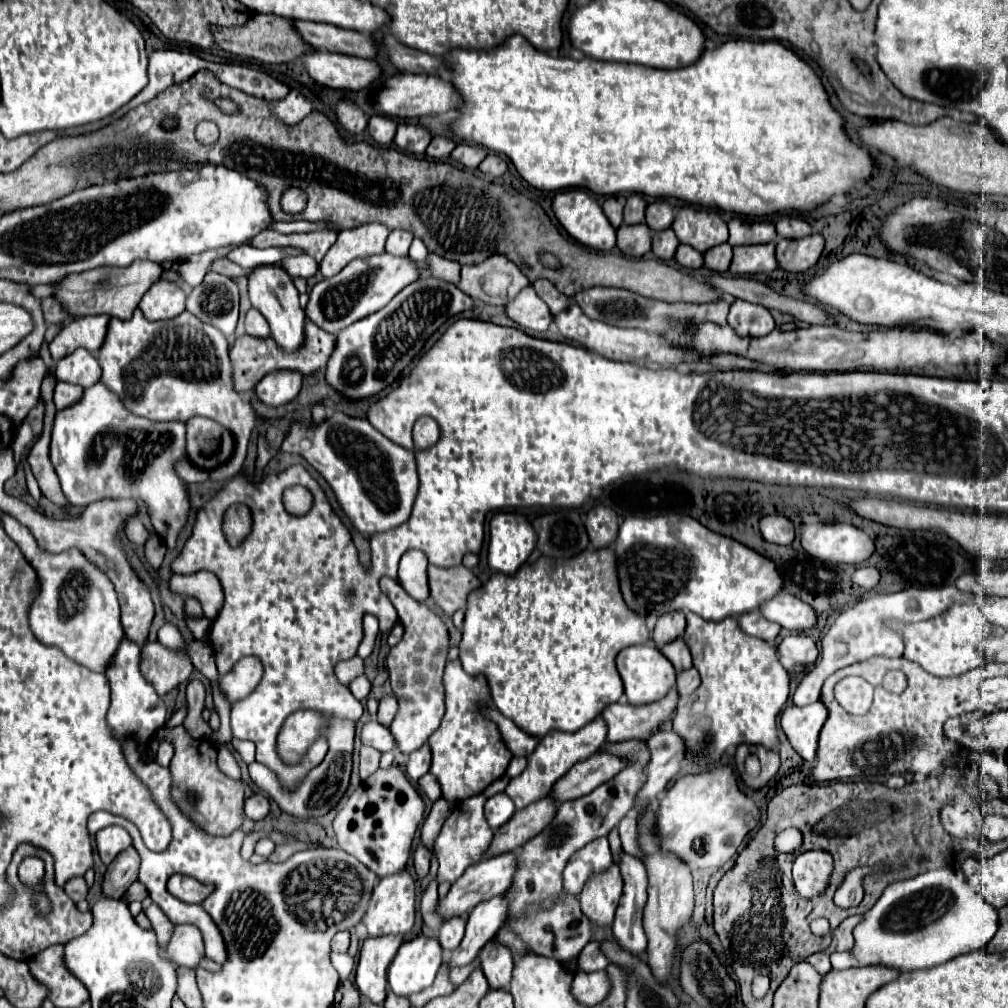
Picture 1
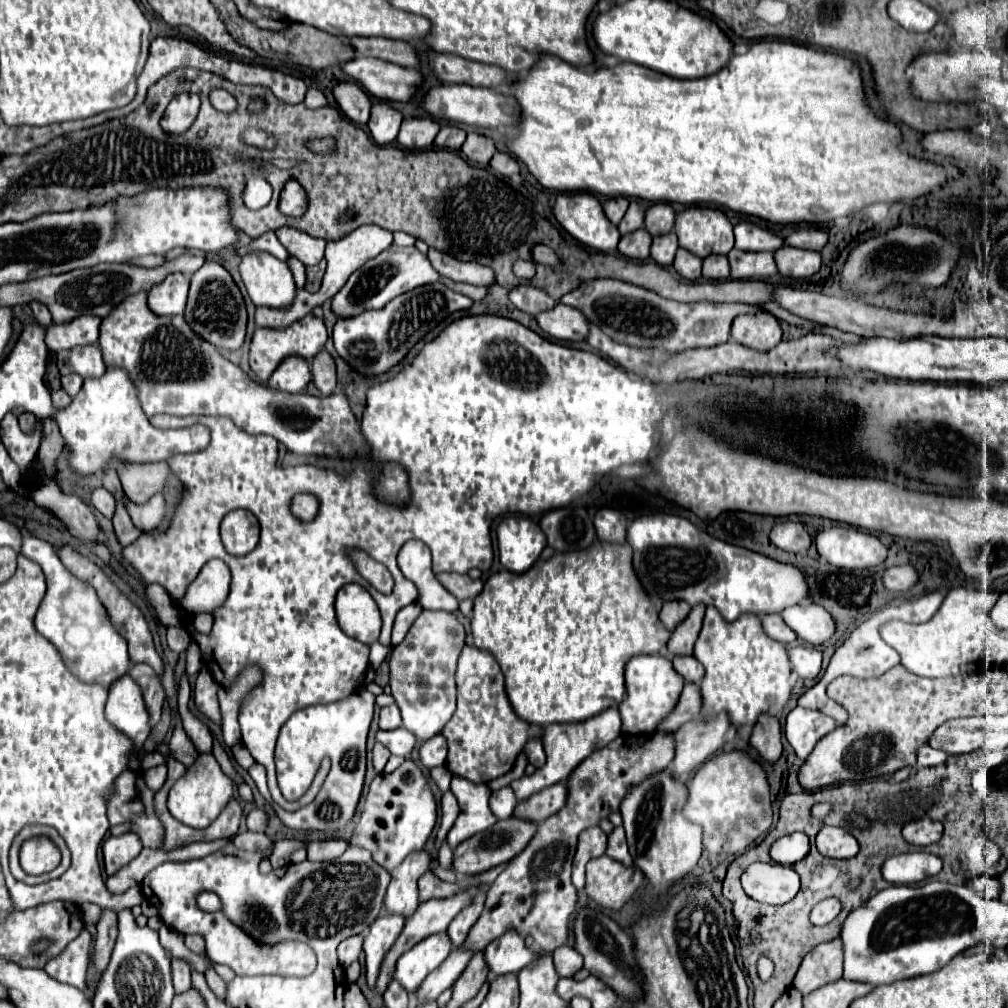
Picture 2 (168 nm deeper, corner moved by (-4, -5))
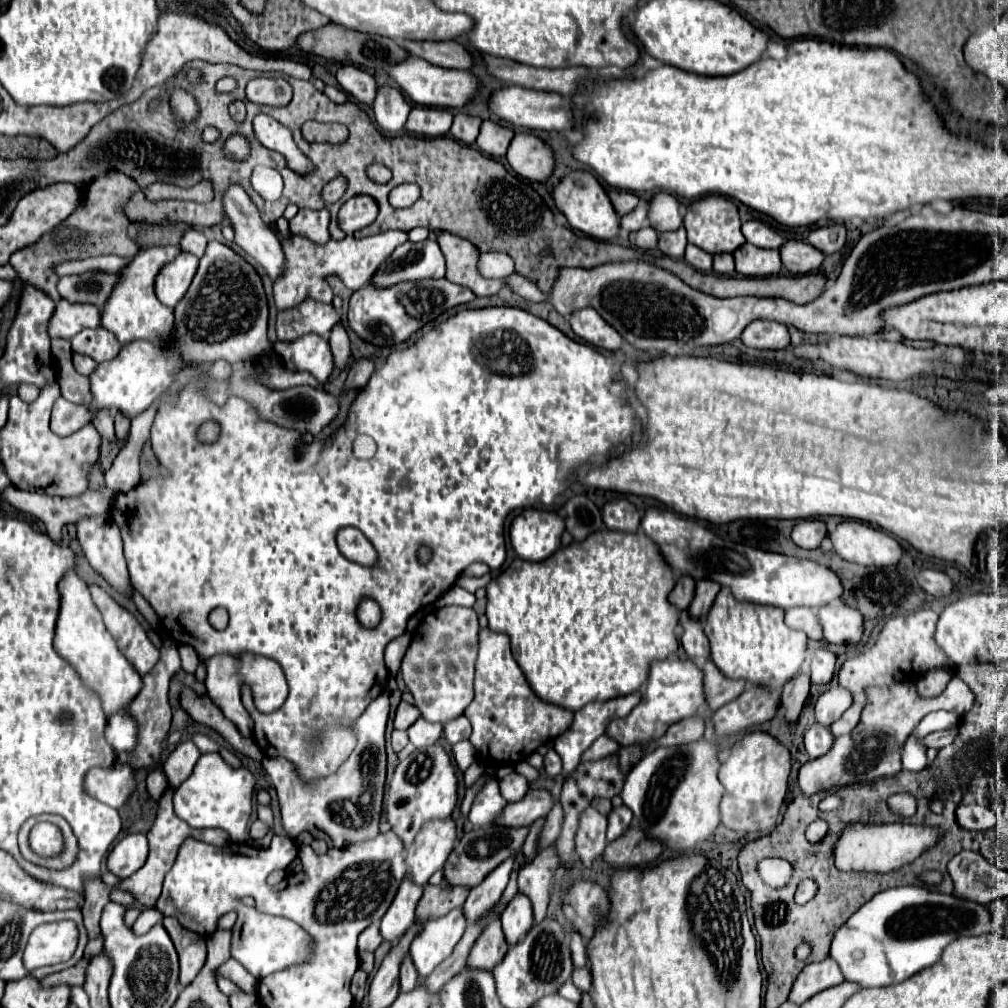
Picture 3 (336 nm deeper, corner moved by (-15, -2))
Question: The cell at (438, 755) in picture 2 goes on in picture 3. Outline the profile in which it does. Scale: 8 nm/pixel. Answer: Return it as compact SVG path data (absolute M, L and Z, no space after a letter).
M459 715L457 719L453 719L445 725L445 737L451 745L455 745L463 739L469 739L469 735L471 735L471 723L465 715Z

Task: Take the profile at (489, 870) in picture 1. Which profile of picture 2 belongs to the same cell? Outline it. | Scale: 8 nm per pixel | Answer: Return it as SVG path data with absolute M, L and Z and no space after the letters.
M468 888L468 890L462 890L460 894L454 894L452 898L422 902L418 906L416 914L412 914L412 918L406 920L398 942L392 946L392 950L388 952L388 956L382 964L382 972L380 972L380 978L378 978L378 984L376 984L378 992L384 992L388 982L392 980L392 970L394 970L394 964L400 958L400 954L404 954L414 944L418 944L420 940L424 940L432 934L446 932L448 924L456 918L456 914L460 910L464 910L464 906L472 904L474 896L476 896L476 890Z

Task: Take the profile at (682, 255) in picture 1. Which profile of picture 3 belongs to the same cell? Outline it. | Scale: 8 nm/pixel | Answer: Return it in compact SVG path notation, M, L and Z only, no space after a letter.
M687 245L685 261L687 261L691 267L695 267L697 271L713 273L713 267L711 267L711 265L713 265L713 257L711 257L707 251L699 249L697 245Z

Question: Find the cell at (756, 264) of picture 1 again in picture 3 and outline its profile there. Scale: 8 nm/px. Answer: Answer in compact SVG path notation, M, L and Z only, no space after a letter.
M745 243L735 253L735 271L745 277L767 277L781 273L781 257L777 249L759 249Z

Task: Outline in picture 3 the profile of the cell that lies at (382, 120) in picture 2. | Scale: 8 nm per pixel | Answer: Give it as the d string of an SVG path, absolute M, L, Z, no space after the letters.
M377 87L377 97L373 103L375 121L389 133L401 133L411 111L411 105L403 93L395 87Z

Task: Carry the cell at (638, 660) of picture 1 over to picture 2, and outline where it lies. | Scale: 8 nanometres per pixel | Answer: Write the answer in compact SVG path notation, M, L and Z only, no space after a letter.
M660 654L634 656L626 664L626 698L620 702L622 732L624 734L650 734L656 724L670 714L682 692L684 680L676 674L672 662Z

